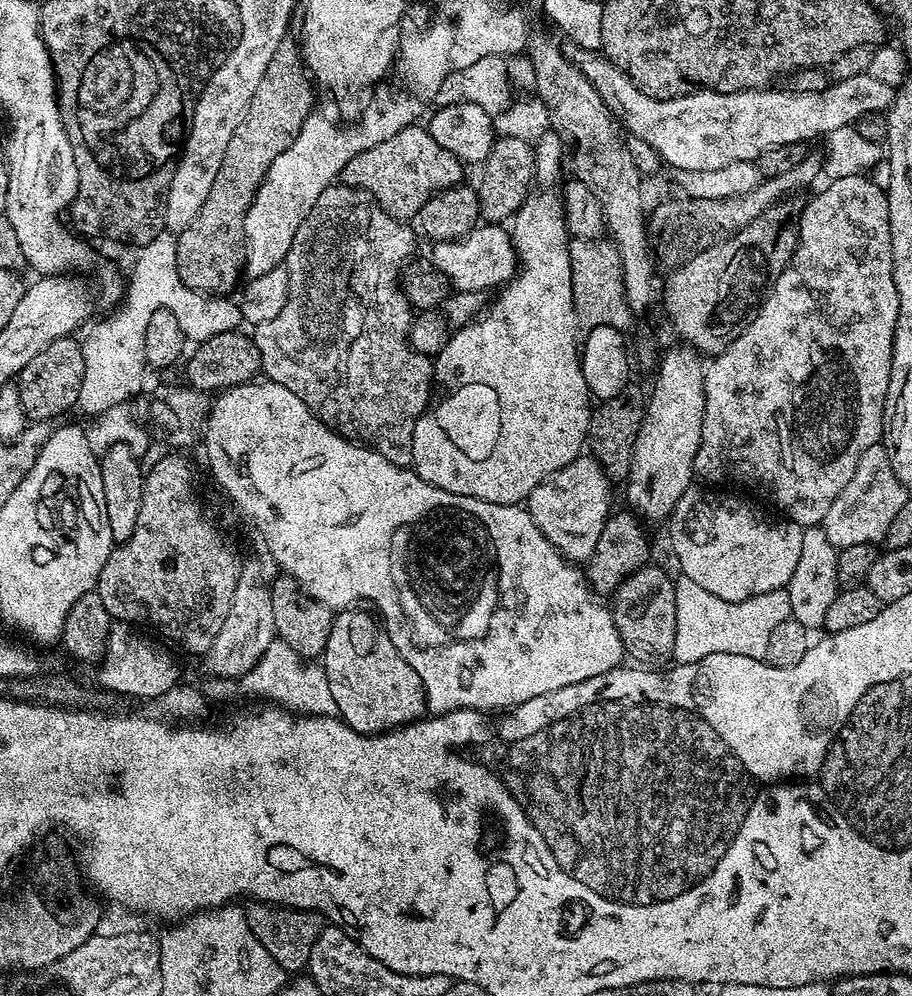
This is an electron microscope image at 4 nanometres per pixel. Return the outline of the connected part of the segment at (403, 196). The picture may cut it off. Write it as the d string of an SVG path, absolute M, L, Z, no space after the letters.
M411 126L398 130L390 138L362 150L344 167L343 183L371 192L376 203L391 216L415 217L420 207L436 192L453 188L465 179L465 165L450 150L438 146L432 133L424 126Z

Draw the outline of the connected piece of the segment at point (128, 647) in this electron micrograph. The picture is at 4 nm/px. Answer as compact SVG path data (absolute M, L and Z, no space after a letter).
M128 622L113 623L108 632L103 657L98 664L100 669L96 672L96 680L105 692L118 696L134 696L141 702L147 702L158 699L166 694L166 690L181 683L182 676L175 658L163 648L165 645L159 639L156 641L143 636L140 631L139 627Z

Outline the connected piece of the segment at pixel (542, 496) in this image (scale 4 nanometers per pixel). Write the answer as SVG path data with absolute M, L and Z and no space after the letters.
M582 454L573 457L560 471L535 487L526 507L539 529L568 560L586 562L592 556L598 537L612 512L612 481L595 457Z

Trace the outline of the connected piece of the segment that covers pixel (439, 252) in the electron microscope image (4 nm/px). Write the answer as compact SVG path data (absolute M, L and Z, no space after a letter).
M484 222L467 232L460 240L442 240L430 253L432 265L447 278L449 285L457 292L482 291L503 286L516 275L518 257L512 246L507 227L496 222Z

